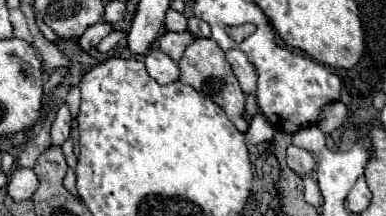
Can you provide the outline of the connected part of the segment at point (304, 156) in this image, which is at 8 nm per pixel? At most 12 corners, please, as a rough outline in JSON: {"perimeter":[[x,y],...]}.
{"perimeter":[[295,145],[287,147],[287,165],[297,175],[315,169],[315,157]]}

